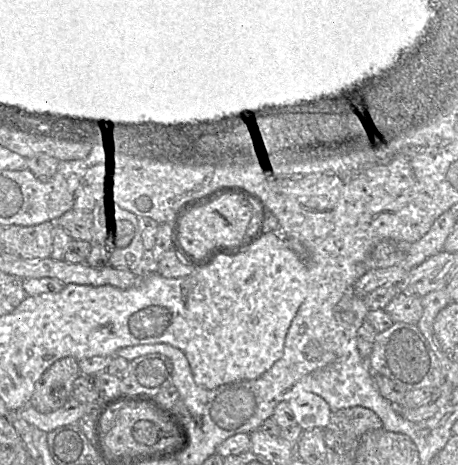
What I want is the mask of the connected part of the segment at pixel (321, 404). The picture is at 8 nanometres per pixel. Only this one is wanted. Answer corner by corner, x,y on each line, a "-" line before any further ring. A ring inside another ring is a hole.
302,392
290,399
288,405
293,412
296,424
304,431
312,428
324,429
330,421
329,405
314,393

